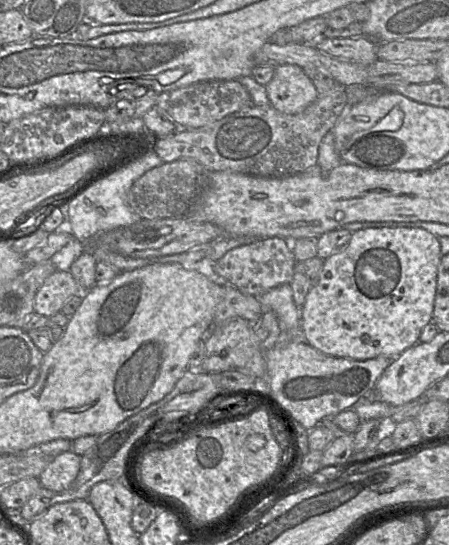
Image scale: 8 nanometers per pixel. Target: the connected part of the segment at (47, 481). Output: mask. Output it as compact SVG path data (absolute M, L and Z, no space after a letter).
M72 451L57 455L38 477L42 487L61 492L69 489L75 481L81 464L81 456Z

